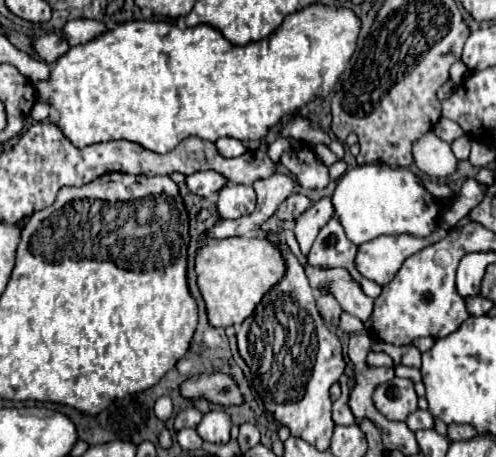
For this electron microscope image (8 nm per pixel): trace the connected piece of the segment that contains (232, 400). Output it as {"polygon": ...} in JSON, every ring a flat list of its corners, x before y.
{"polygon":[[211,374,211,376,187,380,181,388,181,394,189,400,193,400,197,396,207,396,213,404,223,404,223,406,243,402,235,382,225,374]]}

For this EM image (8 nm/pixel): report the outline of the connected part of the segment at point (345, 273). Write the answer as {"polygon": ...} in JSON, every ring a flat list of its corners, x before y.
{"polygon":[[305,266,309,284,313,290,331,292,341,308,351,316,357,316,361,322,369,320,369,312,373,310,373,298,369,298,359,282,353,280,349,270,345,268,321,268,321,266]]}

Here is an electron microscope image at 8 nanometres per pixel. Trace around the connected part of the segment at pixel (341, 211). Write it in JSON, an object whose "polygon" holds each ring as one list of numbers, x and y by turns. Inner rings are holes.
{"polygon":[[387,164,357,166,345,172,345,176,337,182,331,202,347,238,357,246,383,234,429,236,439,222,437,198,409,168,389,168]]}

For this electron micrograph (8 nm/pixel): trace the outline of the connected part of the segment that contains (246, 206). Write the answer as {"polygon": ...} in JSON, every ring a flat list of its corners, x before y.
{"polygon":[[225,184,217,194,215,208,217,208,219,216,225,218,225,220,249,216,255,210,255,190,253,190,253,186]]}

